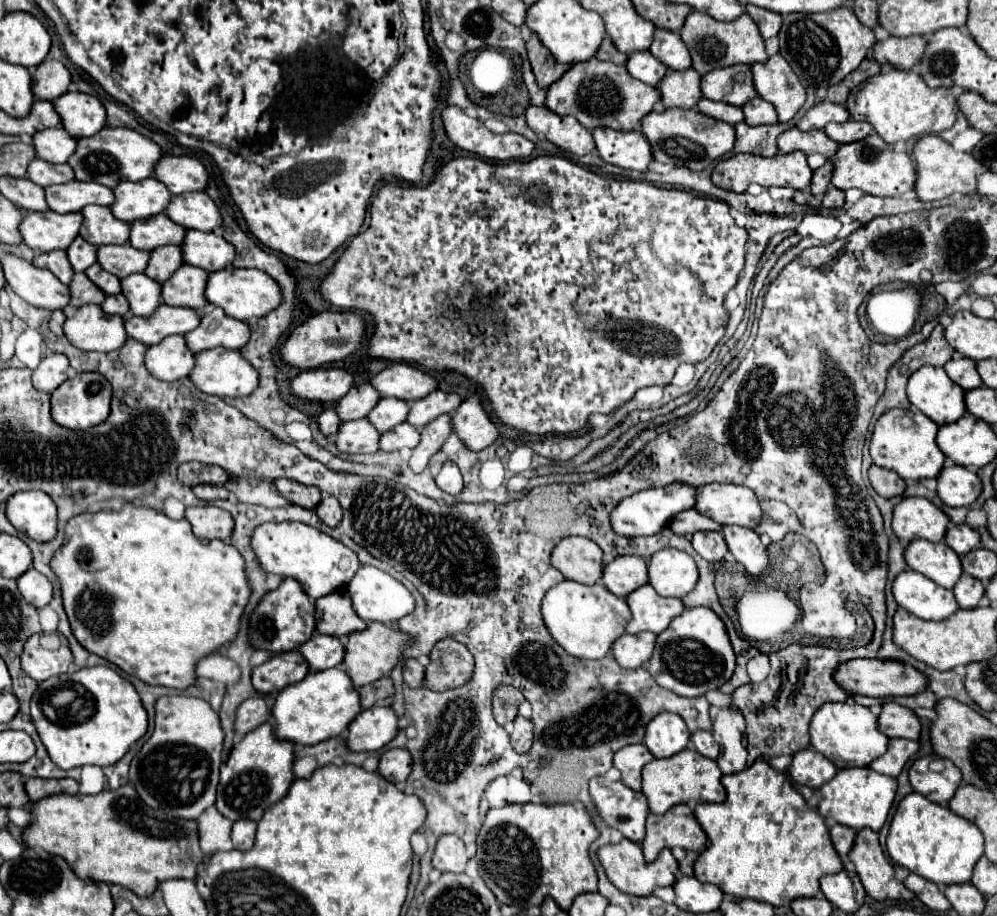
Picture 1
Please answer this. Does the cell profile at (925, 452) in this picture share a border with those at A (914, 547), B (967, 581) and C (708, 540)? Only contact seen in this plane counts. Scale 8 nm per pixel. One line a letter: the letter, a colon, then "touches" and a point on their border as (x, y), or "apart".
A: apart
B: apart
C: apart

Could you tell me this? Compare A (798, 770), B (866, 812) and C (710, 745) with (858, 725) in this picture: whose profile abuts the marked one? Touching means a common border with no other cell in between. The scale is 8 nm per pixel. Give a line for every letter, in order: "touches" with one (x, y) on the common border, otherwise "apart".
A: touches (824, 755)
B: touches (852, 766)
C: apart

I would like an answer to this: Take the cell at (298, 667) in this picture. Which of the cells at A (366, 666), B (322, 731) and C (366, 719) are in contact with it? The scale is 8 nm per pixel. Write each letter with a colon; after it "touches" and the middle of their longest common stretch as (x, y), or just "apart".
A: apart
B: touches (292, 683)
C: apart

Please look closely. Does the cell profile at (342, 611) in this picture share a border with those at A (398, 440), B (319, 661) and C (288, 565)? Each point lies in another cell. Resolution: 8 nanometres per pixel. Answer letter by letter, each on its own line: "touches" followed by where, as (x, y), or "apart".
A: apart
B: touches (330, 635)
C: touches (330, 593)

